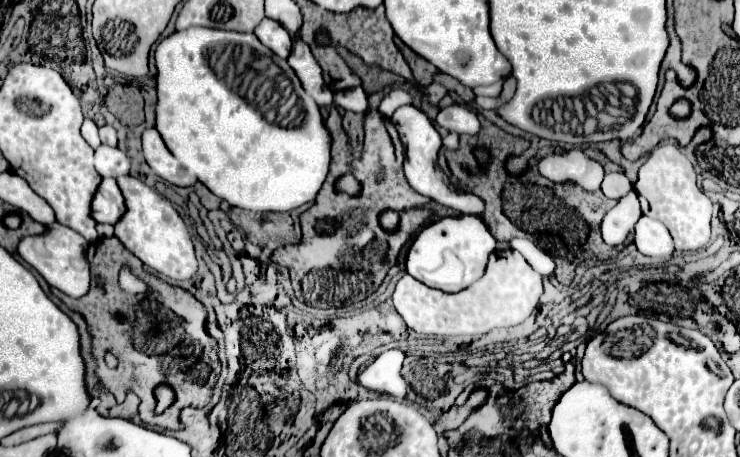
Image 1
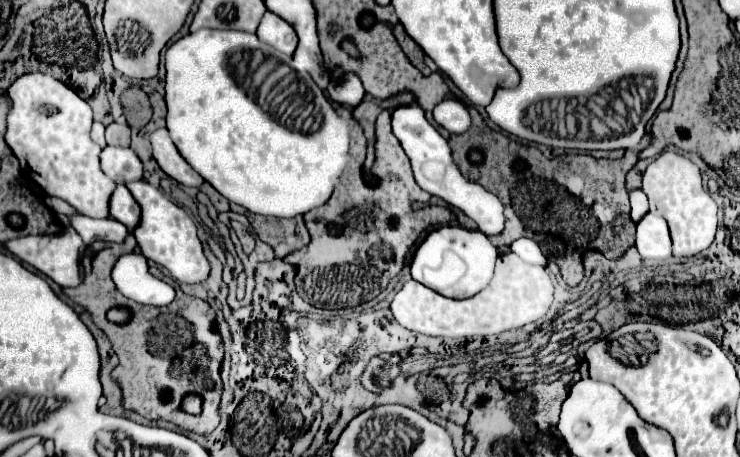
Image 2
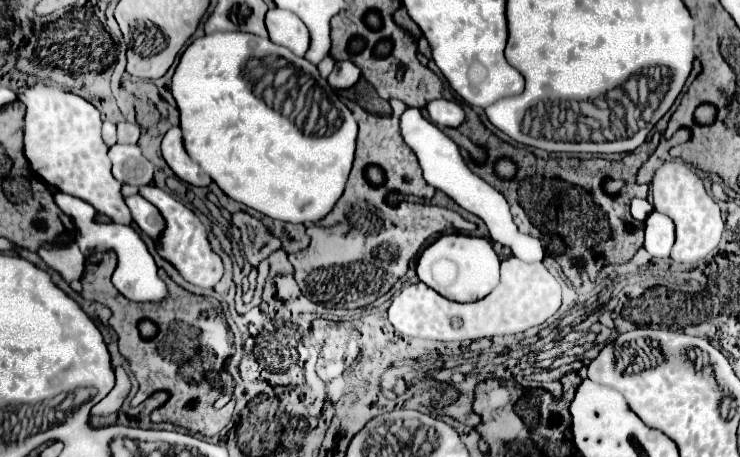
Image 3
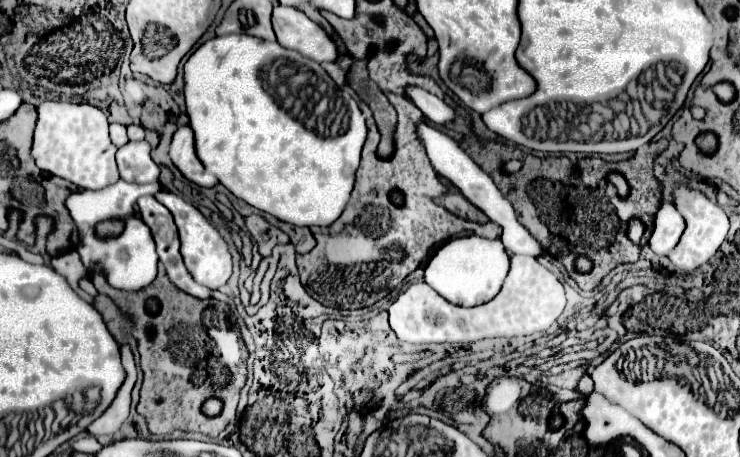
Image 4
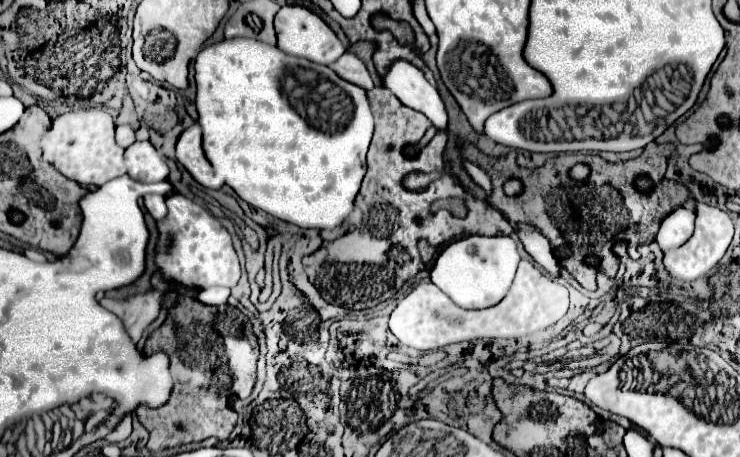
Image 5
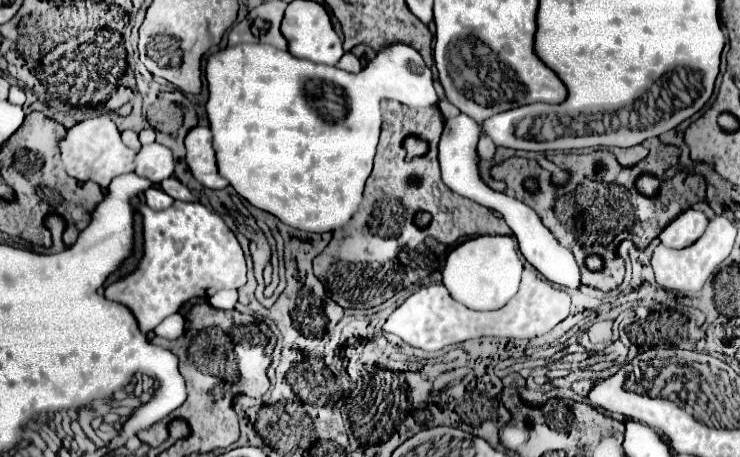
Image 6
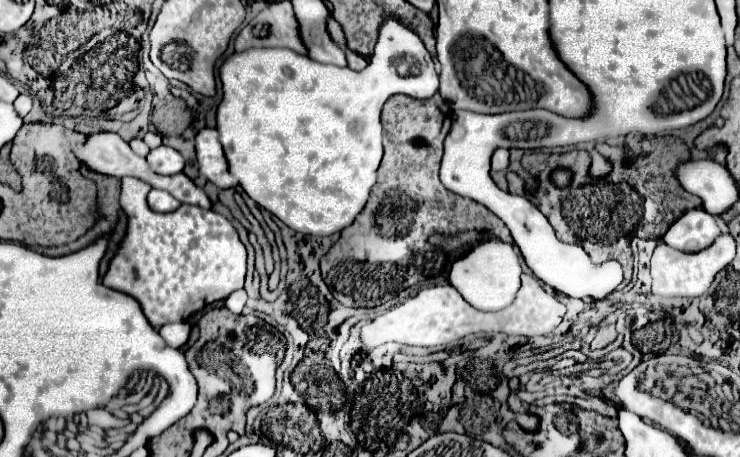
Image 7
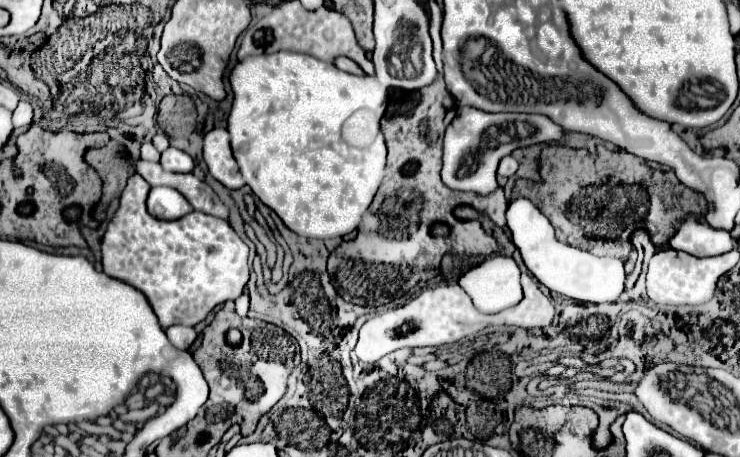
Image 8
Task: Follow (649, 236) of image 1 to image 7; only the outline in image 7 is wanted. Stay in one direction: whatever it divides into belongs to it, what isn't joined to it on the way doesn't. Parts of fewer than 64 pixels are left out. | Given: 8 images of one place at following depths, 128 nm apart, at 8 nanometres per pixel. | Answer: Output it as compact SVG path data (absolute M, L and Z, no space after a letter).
M702 208L684 212L664 234L664 242L682 252L700 252L720 236L716 220Z

